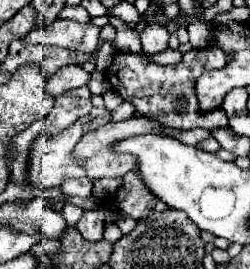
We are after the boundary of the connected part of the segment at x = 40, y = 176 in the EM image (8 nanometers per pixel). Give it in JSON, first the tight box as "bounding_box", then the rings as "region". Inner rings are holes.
{"bounding_box":[27,108,109,190],"region":[[[93,108],[91,114],[79,118],[79,122],[75,122],[71,128],[63,130],[61,134],[57,134],[57,136],[37,136],[33,140],[31,150],[29,150],[27,184],[37,186],[41,190],[51,190],[51,188],[59,188],[69,178],[81,178],[81,176],[85,176],[83,174],[83,168],[81,166],[75,166],[75,160],[71,158],[71,150],[75,148],[75,144],[79,142],[79,138],[85,132],[95,130],[95,128],[107,124],[107,122],[109,122],[109,110],[107,108]]]}

